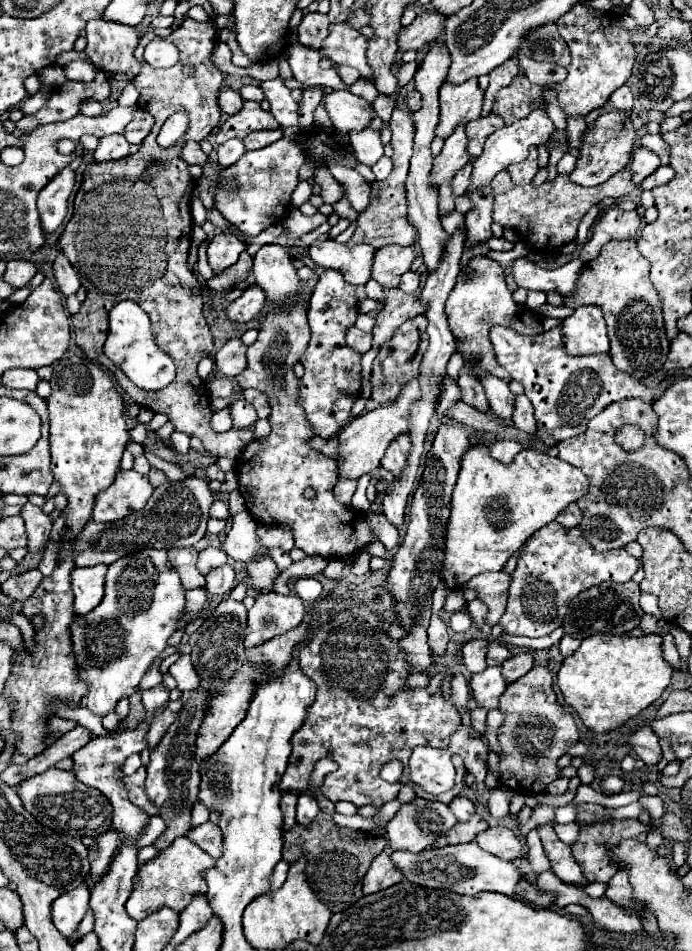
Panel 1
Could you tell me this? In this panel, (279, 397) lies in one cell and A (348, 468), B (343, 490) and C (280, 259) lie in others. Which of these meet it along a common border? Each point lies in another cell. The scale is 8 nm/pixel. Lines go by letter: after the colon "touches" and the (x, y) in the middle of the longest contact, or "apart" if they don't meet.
A: touches (336, 469)
B: touches (337, 499)
C: touches (285, 306)

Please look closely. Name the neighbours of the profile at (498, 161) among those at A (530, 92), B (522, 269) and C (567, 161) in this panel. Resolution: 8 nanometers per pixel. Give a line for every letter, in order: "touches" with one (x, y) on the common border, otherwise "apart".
A: touches (526, 115)
B: apart
C: apart

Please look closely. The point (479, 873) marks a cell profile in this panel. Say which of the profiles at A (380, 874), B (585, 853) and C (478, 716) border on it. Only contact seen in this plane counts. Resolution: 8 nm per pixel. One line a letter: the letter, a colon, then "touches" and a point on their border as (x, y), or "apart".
A: touches (396, 867)
B: apart
C: apart

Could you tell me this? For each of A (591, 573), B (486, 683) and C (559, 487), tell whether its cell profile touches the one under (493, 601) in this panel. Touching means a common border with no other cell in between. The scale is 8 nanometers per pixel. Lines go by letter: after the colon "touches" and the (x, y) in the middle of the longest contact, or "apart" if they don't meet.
A: touches (506, 599)
B: apart
C: touches (481, 573)

